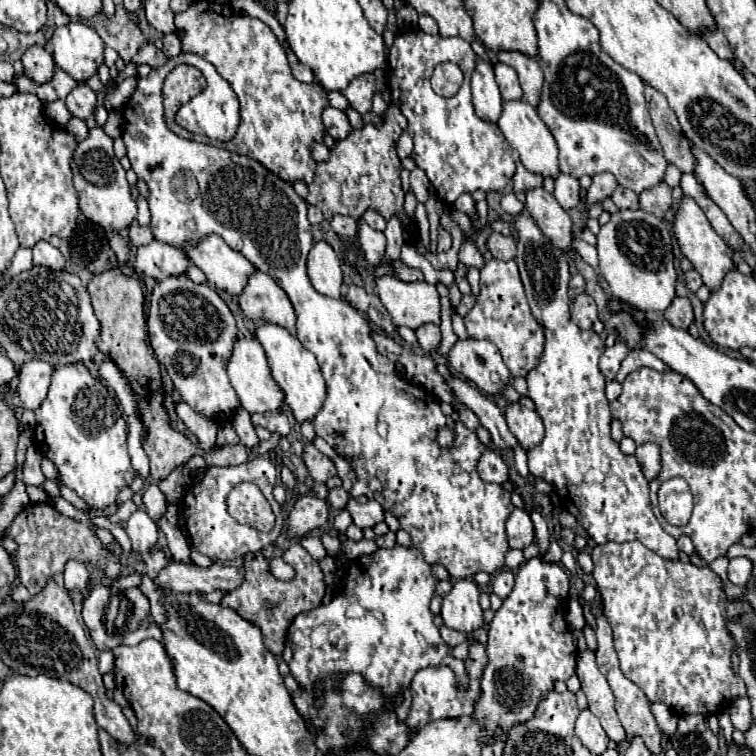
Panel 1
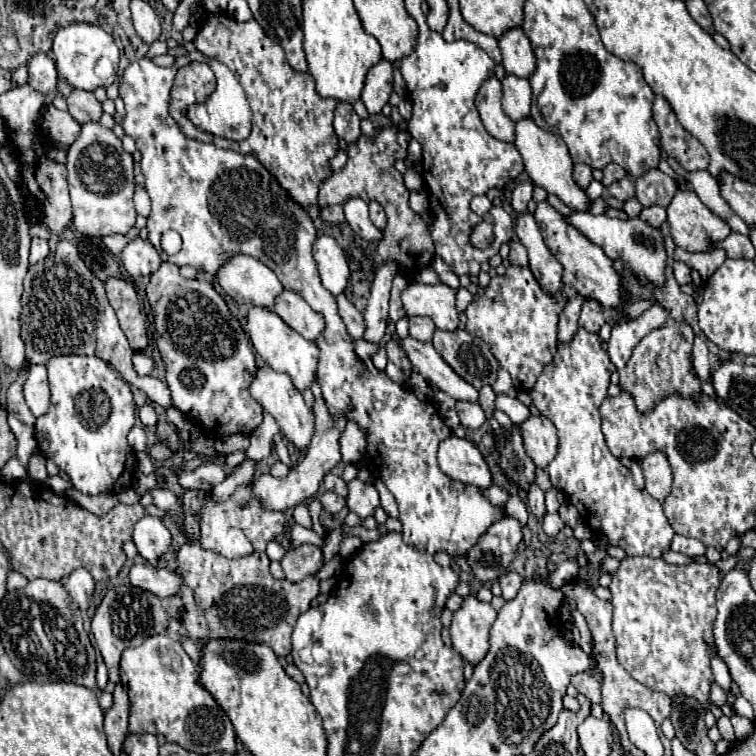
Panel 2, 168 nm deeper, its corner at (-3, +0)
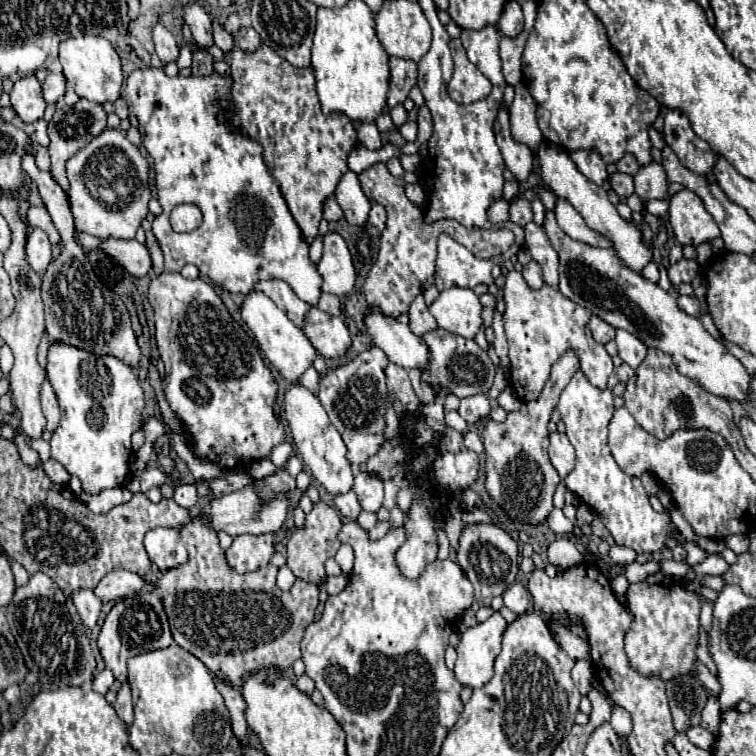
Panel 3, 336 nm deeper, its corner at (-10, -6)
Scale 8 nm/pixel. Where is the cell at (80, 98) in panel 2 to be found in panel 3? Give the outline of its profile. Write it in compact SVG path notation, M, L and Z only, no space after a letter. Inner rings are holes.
M80 99L74 107L68 107L62 103L56 107L56 113L54 113L52 121L48 123L48 137L50 137L48 151L50 151L50 159L52 159L52 171L50 173L62 189L68 189L68 179L66 179L66 171L64 171L66 161L72 155L76 155L78 149L88 145L96 135L100 135L104 129L106 129L106 111L98 103L92 103L88 99Z

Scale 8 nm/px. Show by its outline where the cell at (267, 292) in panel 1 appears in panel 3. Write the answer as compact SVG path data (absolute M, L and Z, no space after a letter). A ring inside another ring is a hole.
M312 307L312 311L306 317L304 335L310 339L314 349L326 359L340 359L352 347L350 331L344 319L334 317L316 307Z

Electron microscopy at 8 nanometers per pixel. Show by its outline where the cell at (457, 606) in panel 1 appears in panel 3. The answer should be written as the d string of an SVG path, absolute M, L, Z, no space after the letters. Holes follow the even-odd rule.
M492 613L488 621L462 633L460 645L456 647L458 659L454 667L454 675L462 687L478 689L490 681L506 625L508 623L500 613Z

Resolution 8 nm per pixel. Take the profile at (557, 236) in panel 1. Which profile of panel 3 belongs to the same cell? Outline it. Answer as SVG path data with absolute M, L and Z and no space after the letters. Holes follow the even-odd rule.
M546 211L544 231L560 257L558 289L564 297L570 297L578 305L586 307L592 315L600 317L614 329L634 333L634 337L638 337L646 347L656 347L668 353L682 375L690 377L712 395L726 401L746 403L752 375L746 373L744 365L704 329L698 317L692 317L678 307L676 295L662 291L658 283L650 283L640 273L624 267L614 249L592 247L568 237L558 227L554 211Z

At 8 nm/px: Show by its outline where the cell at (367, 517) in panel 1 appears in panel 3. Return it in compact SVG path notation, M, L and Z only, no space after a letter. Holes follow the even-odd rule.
M366 471L358 473L354 479L354 487L352 487L360 499L360 505L364 511L376 513L382 507L382 499L384 499L384 485L380 477L374 477Z

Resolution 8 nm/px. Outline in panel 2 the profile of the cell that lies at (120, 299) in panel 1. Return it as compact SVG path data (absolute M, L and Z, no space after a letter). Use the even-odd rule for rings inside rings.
M111 277L105 283L107 299L117 313L119 325L131 343L135 351L143 351L149 345L149 331L147 331L147 319L145 311L141 307L141 301L137 297L135 285L125 279L115 279Z

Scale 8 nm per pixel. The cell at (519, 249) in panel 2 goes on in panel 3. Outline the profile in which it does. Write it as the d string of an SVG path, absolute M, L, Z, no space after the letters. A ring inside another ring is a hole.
M530 261L524 269L522 269L522 275L526 279L526 283L530 285L530 289L540 289L544 285L542 281L542 269L536 261Z

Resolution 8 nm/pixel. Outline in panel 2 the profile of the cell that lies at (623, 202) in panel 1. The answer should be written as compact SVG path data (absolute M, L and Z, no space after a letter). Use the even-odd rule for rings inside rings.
M625 177L625 179L617 181L617 183L613 183L611 187L607 187L607 191L609 191L609 195L613 195L619 201L627 201L627 199L631 199L635 195L635 183L629 177Z

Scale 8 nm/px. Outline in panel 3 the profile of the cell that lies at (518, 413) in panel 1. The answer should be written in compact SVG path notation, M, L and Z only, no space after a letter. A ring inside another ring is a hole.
M552 433L550 435L550 461L556 467L556 471L560 473L560 477L564 479L572 469L574 469L574 461L576 461L576 453L572 443L568 441L568 437L564 433Z

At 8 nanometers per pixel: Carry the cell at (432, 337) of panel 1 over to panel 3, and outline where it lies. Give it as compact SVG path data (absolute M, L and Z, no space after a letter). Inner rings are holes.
M422 295L414 297L414 301L410 303L410 311L408 311L408 315L410 315L410 323L408 323L408 327L410 327L412 333L418 335L418 337L438 327L438 325L436 325L436 319L432 317L432 313L430 313L428 305L424 303L424 297L422 297Z

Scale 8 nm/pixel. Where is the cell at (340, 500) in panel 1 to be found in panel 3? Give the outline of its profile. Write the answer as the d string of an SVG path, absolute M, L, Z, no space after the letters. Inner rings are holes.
M292 385L286 391L286 419L290 423L294 443L296 443L298 451L302 453L304 465L312 471L316 481L332 495L348 493L352 489L352 483L354 483L350 461L346 457L348 449L344 445L340 433L336 431L336 427L330 423L318 397L302 385Z

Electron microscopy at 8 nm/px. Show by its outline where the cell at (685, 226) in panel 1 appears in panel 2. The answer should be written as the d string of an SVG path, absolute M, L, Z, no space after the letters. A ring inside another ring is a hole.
M687 189L687 191L677 191L673 201L667 207L667 221L671 227L671 237L675 241L677 247L689 251L689 253L707 253L711 251L713 243L719 243L723 239L727 239L727 235L731 233L729 225L719 219L717 215L713 215L703 203L701 199L695 195L695 191Z

